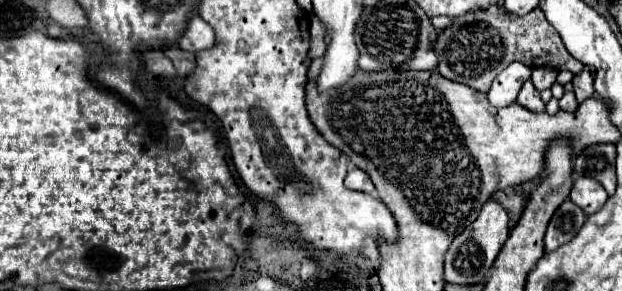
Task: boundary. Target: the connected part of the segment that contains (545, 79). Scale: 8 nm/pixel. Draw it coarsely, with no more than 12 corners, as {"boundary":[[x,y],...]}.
{"boundary":[[535,68],[531,82],[535,88],[547,90],[557,78],[555,70]]}

